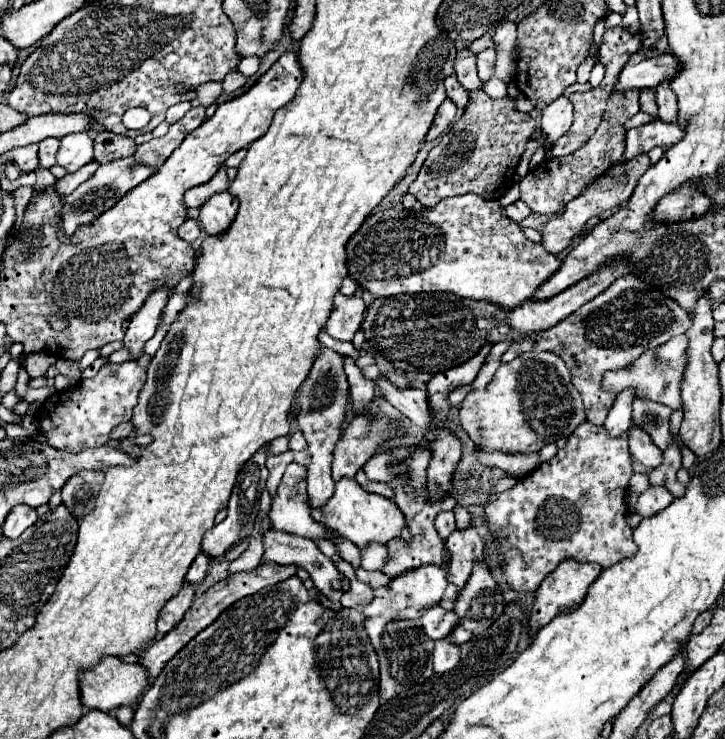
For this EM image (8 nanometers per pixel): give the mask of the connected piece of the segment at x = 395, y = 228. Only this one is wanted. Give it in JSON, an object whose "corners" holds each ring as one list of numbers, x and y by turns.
{"corners":[[467,192,463,196,453,196,453,198,443,198,441,202,437,202,431,208,421,208,421,210,405,210,405,208,387,208,387,210,379,210,371,216,365,218,365,222,361,224,361,228,349,238,347,242,347,270,349,276,357,282,357,286,361,286,363,290,369,290,375,296,395,296,395,294,419,294,419,292,451,292,455,296,461,298,471,298,471,300,485,300,491,304,499,304,503,308,513,308,525,300,531,300,531,294,539,288,539,284,545,282,545,278,551,276,551,272,555,272,561,264,559,258,555,258,553,254,545,252,545,248,541,248,541,244,535,244,531,240,527,240,519,228,517,222,509,220,503,212,503,208,495,202,495,200,483,200,481,196]]}

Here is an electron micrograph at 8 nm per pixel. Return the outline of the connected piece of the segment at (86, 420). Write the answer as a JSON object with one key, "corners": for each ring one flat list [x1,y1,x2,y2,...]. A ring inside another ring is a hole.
{"corners":[[129,360,123,364,105,364,97,376,81,380,67,392,57,392,43,402,37,410,39,430,45,434,49,446,67,452,81,452,83,448,103,446,109,440,109,432,121,424,129,422,133,404,137,404,137,394,145,384,145,370]]}

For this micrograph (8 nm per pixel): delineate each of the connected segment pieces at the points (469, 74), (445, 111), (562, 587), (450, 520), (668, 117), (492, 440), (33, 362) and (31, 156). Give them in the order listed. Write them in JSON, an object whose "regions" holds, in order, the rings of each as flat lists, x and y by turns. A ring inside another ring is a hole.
{"regions":[[[457,42,457,60,455,60,455,76,459,80,459,84,467,90,479,90,483,86,483,82,477,76,477,68,475,68,475,54,467,54,465,52,465,42]],[[445,100,445,102,441,104,441,108,439,108,439,112,437,112,437,116,435,116,433,128,427,132,427,138,425,138,425,140,431,142,431,140,439,138,439,136,449,128,449,124,451,124,453,118,455,118,455,114,457,114,457,106,455,106,453,102]],[[567,558,563,560,539,586,537,590,537,600,535,600,535,606,533,606,533,612,531,612,531,630,537,632,539,628,543,628,545,624,549,624,559,612,565,612,571,608,575,608,577,604,581,604,581,600,585,598,585,592,587,588,591,586,591,582,599,576,601,572,601,566,599,564,593,564,593,562,579,562,575,558]],[[441,512,437,518,435,518,435,528,439,532,439,536,445,540,457,526,455,526,455,516,453,512]],[[663,80,663,82,655,88,655,94,657,94,658,117,664,122,677,121,677,96,675,96,675,92,669,88,669,82]],[[525,352,509,364,501,364,493,380,483,390,467,392,461,402,459,420,469,438,485,450,501,452,539,452,547,442,555,442,561,436,571,436,571,432,585,422,585,408,579,392,571,384,571,374,565,362,551,352]],[[33,354,31,360,27,360,23,364,23,368,27,370,29,378,37,378,37,376,45,376,47,368,55,364,55,356,49,356,49,354]],[[37,144,25,146,25,148,15,148,9,154,9,160,17,162,21,172,33,172,39,168,39,158,37,158]]]}

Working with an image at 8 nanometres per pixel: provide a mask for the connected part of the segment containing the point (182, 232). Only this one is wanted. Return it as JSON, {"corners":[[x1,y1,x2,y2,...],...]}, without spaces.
{"corners":[[187,218,181,226,179,226,179,236,183,240,187,240,189,244,193,244,199,236,201,236,201,228,199,228,199,222,193,220,193,218]]}

